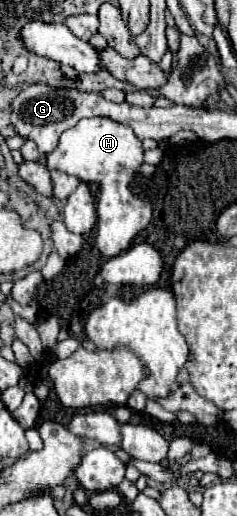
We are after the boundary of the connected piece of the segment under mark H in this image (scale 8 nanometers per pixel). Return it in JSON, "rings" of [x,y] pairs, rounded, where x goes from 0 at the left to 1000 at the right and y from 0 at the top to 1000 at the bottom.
{"rings":[[[354,229],[321,244],[287,248],[228,295],[194,298],[194,322],[211,329],[253,329],[304,337],[371,357],[414,357],[422,378],[409,391],[405,477],[447,496],[498,496],[540,484],[565,457],[599,450],[641,426],[641,399],[616,391],[565,395],[557,349],[608,314],[599,275],[565,267],[565,256],[506,236],[464,236],[464,229]]]}

